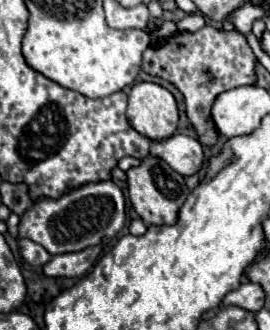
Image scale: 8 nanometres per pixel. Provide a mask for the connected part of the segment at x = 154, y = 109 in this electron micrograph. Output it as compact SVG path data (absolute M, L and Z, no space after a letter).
M137 82L129 92L129 124L149 140L167 140L177 130L179 114L169 90L153 82Z

